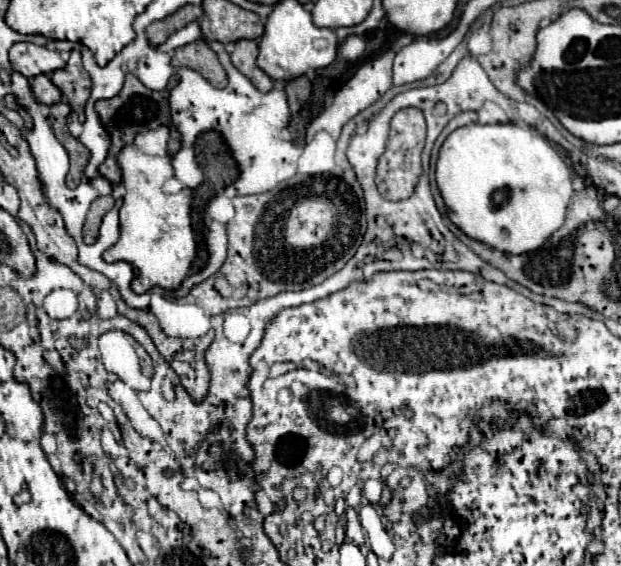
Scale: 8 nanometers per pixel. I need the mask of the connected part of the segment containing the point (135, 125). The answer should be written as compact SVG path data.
M129 73L123 89L119 91L119 95L115 95L111 99L97 101L95 109L101 117L101 121L105 123L107 131L111 133L111 149L109 149L109 155L107 155L105 163L101 165L101 175L105 179L109 179L111 183L121 181L121 169L119 169L119 163L117 163L117 155L123 149L123 145L127 141L131 141L131 137L135 137L135 133L143 133L147 129L157 129L159 125L169 125L169 129L171 129L171 139L169 139L171 155L175 155L181 147L181 135L175 127L171 127L173 123L171 123L171 113L169 113L169 89L163 89L163 91L147 89L135 75Z

